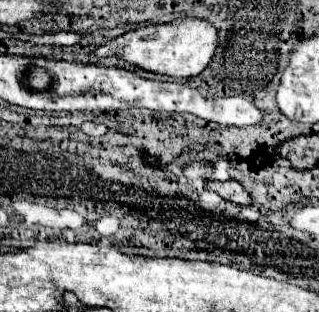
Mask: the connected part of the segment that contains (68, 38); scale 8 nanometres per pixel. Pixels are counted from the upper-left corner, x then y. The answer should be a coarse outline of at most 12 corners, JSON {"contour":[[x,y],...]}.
{"contour":[[59,32],[51,36],[17,38],[31,44],[73,46],[79,42],[79,32]]}

